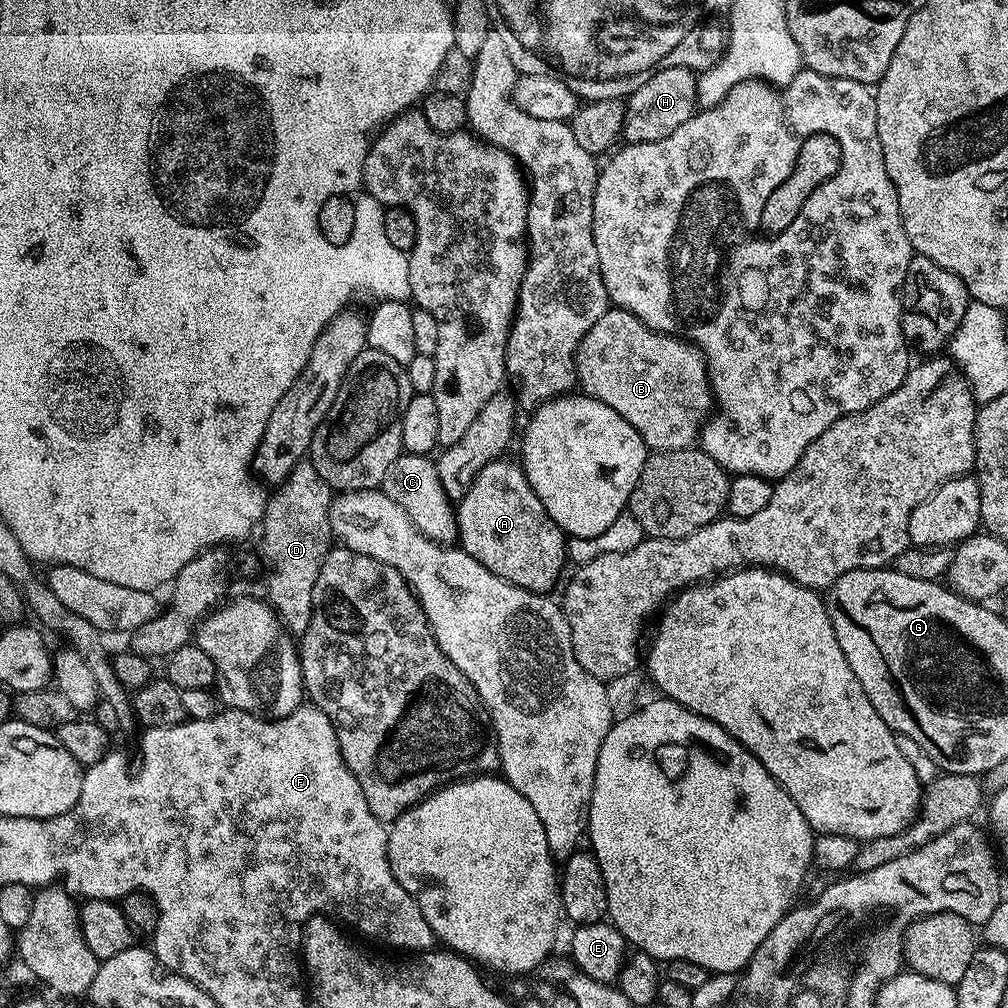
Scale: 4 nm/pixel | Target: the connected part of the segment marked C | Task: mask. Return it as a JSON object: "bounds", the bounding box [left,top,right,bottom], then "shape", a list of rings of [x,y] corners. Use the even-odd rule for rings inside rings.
{"bounds":[382,452,458,545],"shape":[[[413,452],[400,455],[386,474],[382,491],[386,493],[414,522],[414,526],[426,538],[439,544],[455,545],[458,540],[456,530],[456,508],[449,500],[446,490],[442,490],[442,478],[438,478],[436,460],[431,455],[419,456]]]}

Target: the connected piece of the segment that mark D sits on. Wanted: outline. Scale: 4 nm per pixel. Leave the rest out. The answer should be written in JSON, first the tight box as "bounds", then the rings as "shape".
{"bounds":[259,462,334,634],"shape":[[[301,462],[298,466],[294,466],[294,470],[290,470],[290,474],[273,492],[276,493],[271,493],[268,496],[268,504],[264,507],[262,531],[259,533],[259,536],[261,535],[260,548],[264,551],[269,566],[272,567],[268,572],[266,599],[289,633],[303,634],[310,622],[310,614],[312,613],[314,582],[318,578],[318,570],[324,561],[326,551],[324,536],[326,538],[332,536],[332,527],[328,518],[330,516],[330,506],[334,499],[334,489],[322,479],[318,470],[314,470],[312,463]]]}

